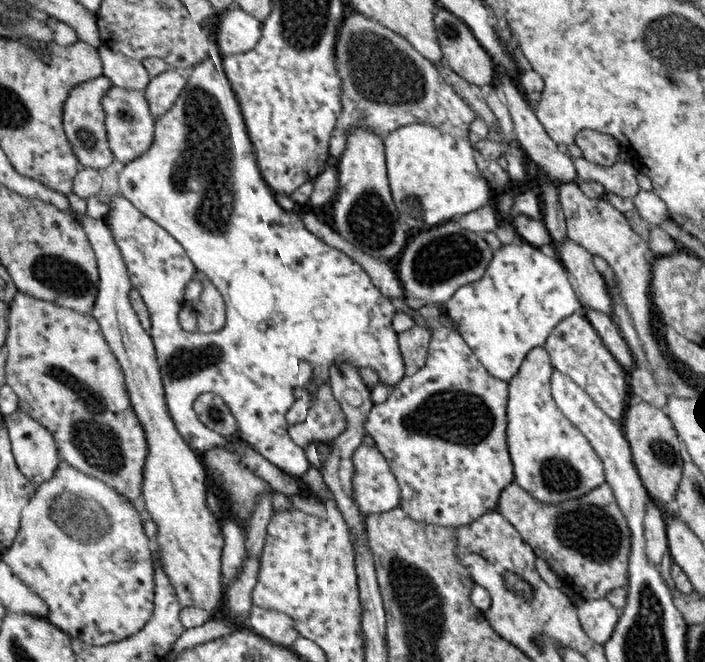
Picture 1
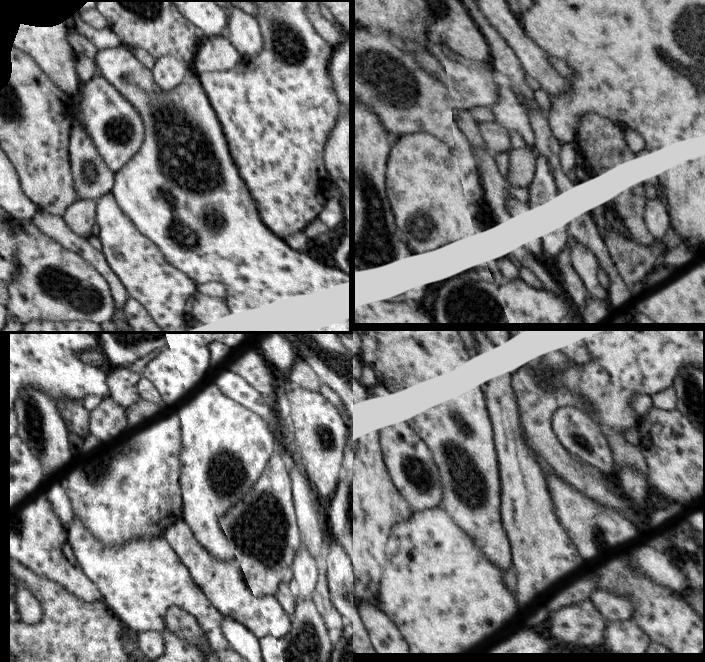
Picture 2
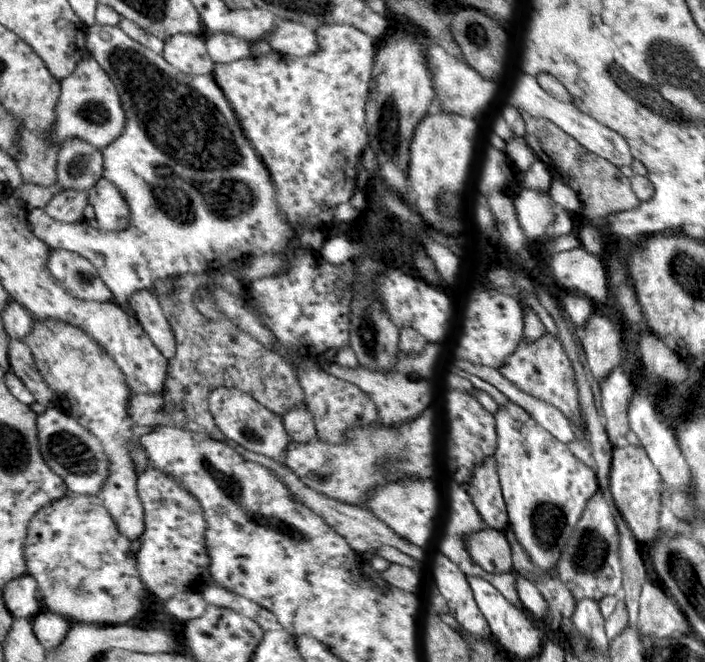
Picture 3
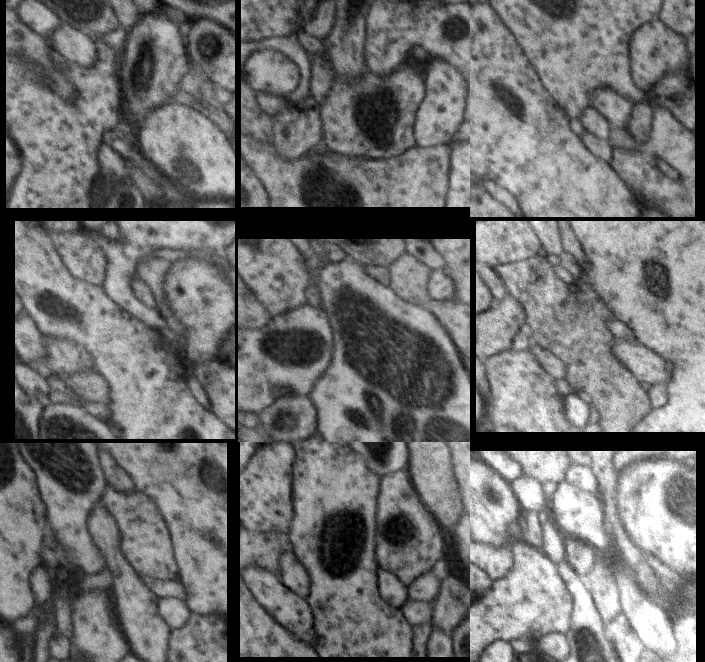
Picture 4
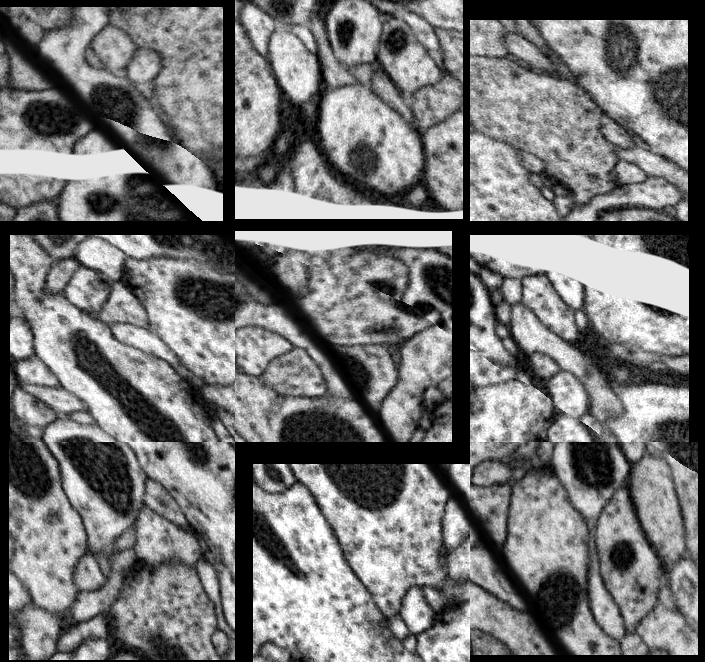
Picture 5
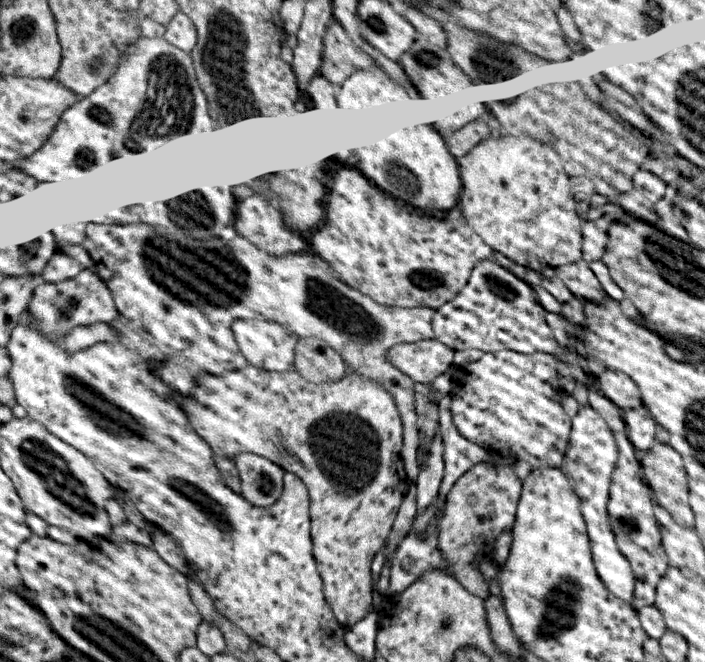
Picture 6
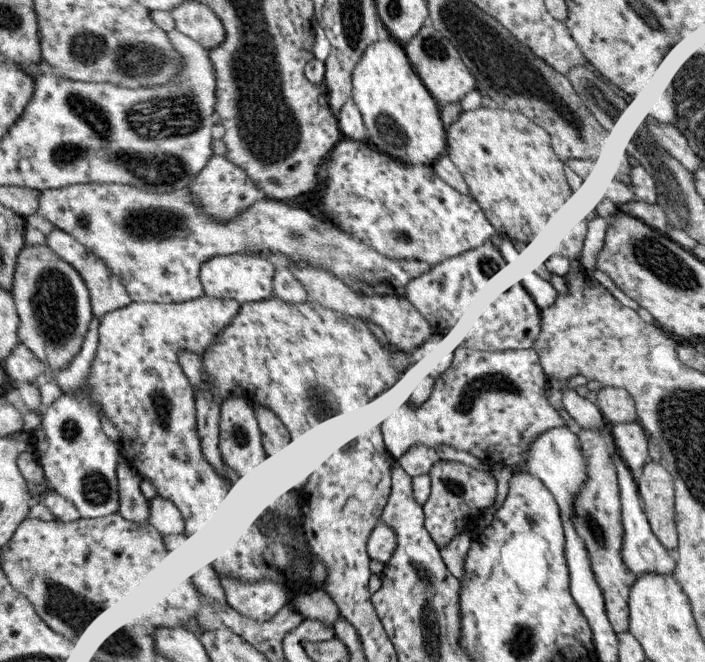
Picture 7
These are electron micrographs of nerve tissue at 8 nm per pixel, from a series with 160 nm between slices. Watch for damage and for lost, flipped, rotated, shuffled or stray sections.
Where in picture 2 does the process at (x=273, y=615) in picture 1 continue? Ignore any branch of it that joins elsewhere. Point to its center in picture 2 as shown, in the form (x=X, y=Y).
(x=627, y=641)

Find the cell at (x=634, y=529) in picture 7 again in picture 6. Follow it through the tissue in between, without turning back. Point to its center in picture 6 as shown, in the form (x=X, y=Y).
(x=684, y=547)

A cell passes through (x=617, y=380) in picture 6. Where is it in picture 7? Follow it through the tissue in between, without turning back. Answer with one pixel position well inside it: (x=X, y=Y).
(x=617, y=404)

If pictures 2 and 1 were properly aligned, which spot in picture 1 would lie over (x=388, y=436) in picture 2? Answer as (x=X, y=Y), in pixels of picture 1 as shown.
(x=21, y=430)

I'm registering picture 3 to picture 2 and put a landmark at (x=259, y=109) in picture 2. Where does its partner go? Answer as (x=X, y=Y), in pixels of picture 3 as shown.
(x=289, y=96)

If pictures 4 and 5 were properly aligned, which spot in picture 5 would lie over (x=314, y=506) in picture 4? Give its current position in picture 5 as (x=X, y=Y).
(x=532, y=542)

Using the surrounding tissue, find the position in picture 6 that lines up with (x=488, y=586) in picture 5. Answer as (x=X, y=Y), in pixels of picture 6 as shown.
(x=466, y=592)

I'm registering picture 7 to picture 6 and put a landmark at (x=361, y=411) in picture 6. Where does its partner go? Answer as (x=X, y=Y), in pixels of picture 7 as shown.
(x=340, y=369)

